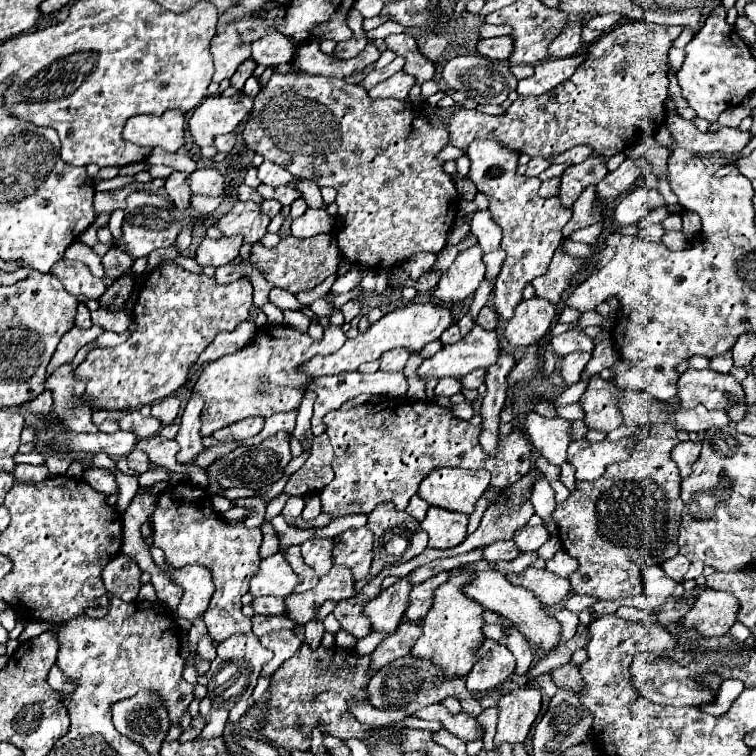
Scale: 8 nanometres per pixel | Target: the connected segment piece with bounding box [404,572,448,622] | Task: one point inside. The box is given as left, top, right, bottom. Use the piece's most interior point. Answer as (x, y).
(422, 595)

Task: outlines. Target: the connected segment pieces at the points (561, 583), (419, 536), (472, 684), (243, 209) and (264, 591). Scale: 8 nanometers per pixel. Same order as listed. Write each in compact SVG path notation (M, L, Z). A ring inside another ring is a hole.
M526 568L522 574L508 574L508 580L514 586L532 590L544 606L554 606L572 592L572 586L566 578L560 578L548 570Z
M380 504L374 510L374 514L368 514L368 528L374 532L374 562L372 562L370 576L362 582L356 582L356 586L354 586L356 593L360 592L372 578L376 578L384 568L398 566L398 564L404 564L404 562L412 560L414 556L422 554L428 546L428 534L420 528L420 522L414 520L406 512L394 510L392 504Z
M484 640L478 650L478 662L466 676L468 690L492 690L514 674L514 656L494 640Z
M238 202L220 222L218 228L224 236L244 236L246 244L260 242L268 232L270 218L262 214L254 202Z
M278 552L260 562L258 572L250 580L252 596L288 596L302 582L286 562L284 552Z

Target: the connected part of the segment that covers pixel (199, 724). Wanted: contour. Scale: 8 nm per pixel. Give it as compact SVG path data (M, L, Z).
M198 714L198 716L196 716L196 718L191 721L190 726L183 732L178 741L188 742L194 740L201 733L205 725L206 724L202 716Z

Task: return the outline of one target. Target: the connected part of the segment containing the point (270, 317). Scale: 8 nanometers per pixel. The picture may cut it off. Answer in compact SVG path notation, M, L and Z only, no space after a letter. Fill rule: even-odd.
M268 302L261 310L267 315L267 324L274 324L274 326L283 325L283 311L274 304Z

